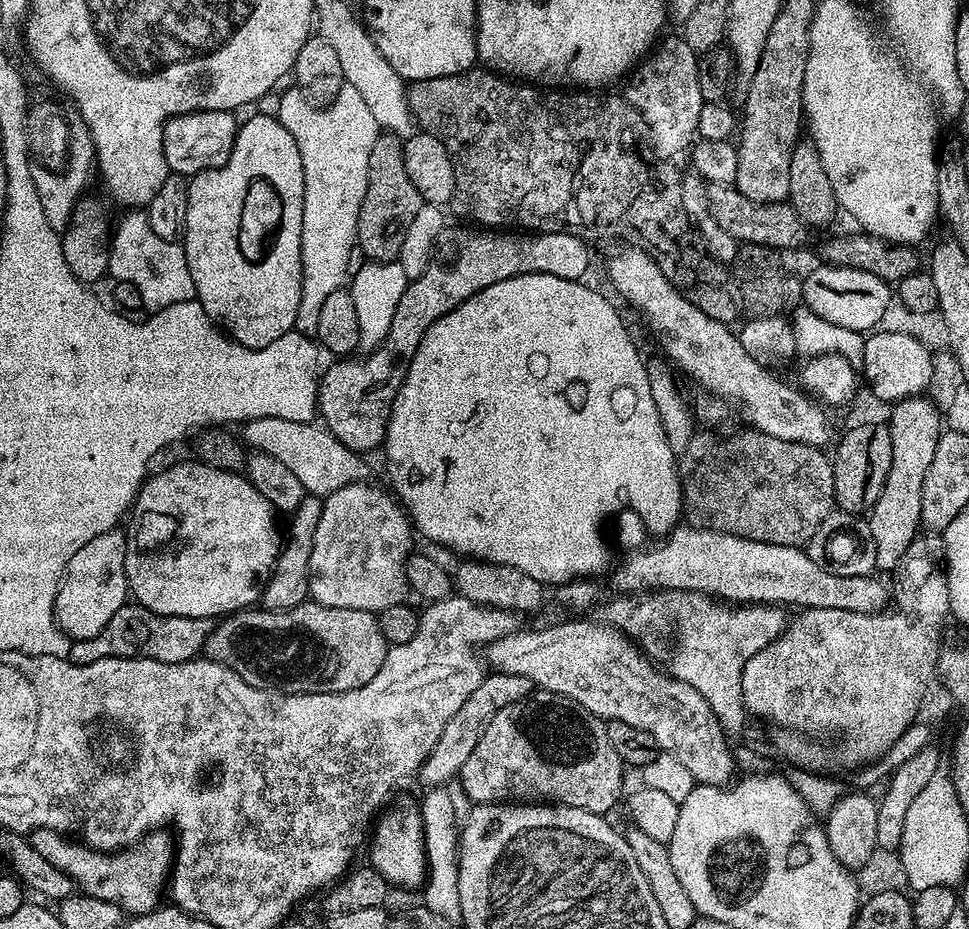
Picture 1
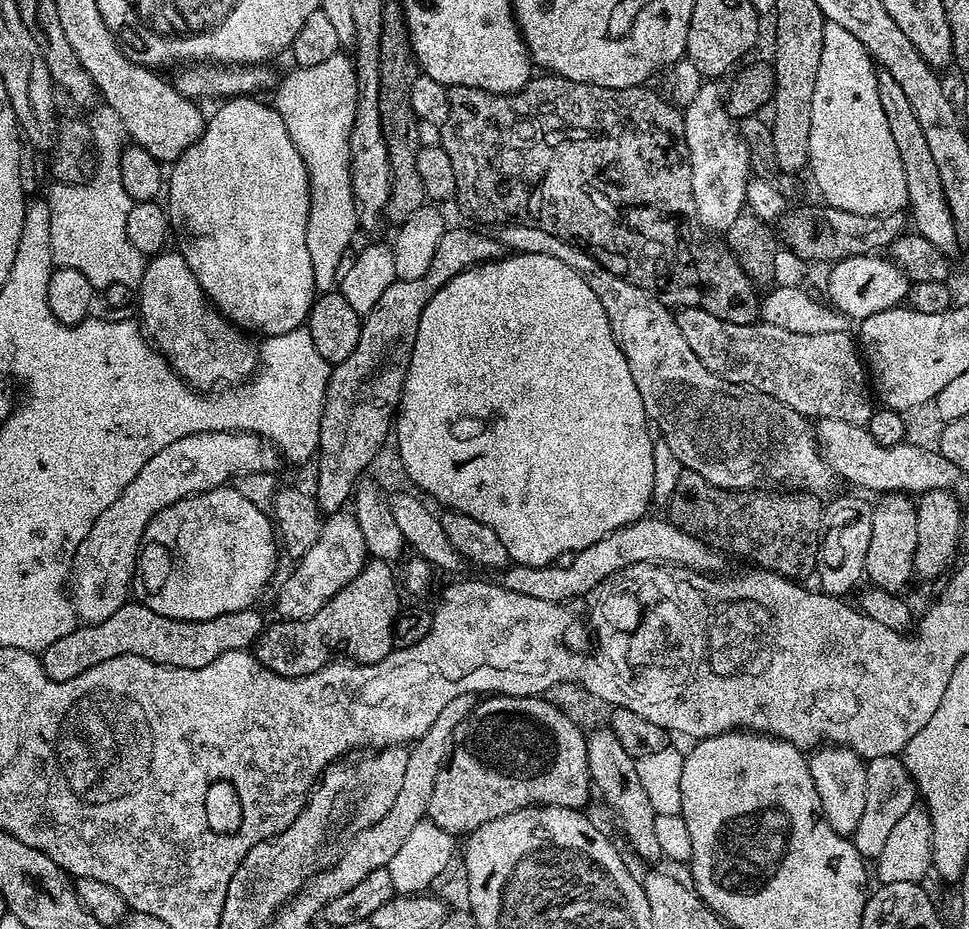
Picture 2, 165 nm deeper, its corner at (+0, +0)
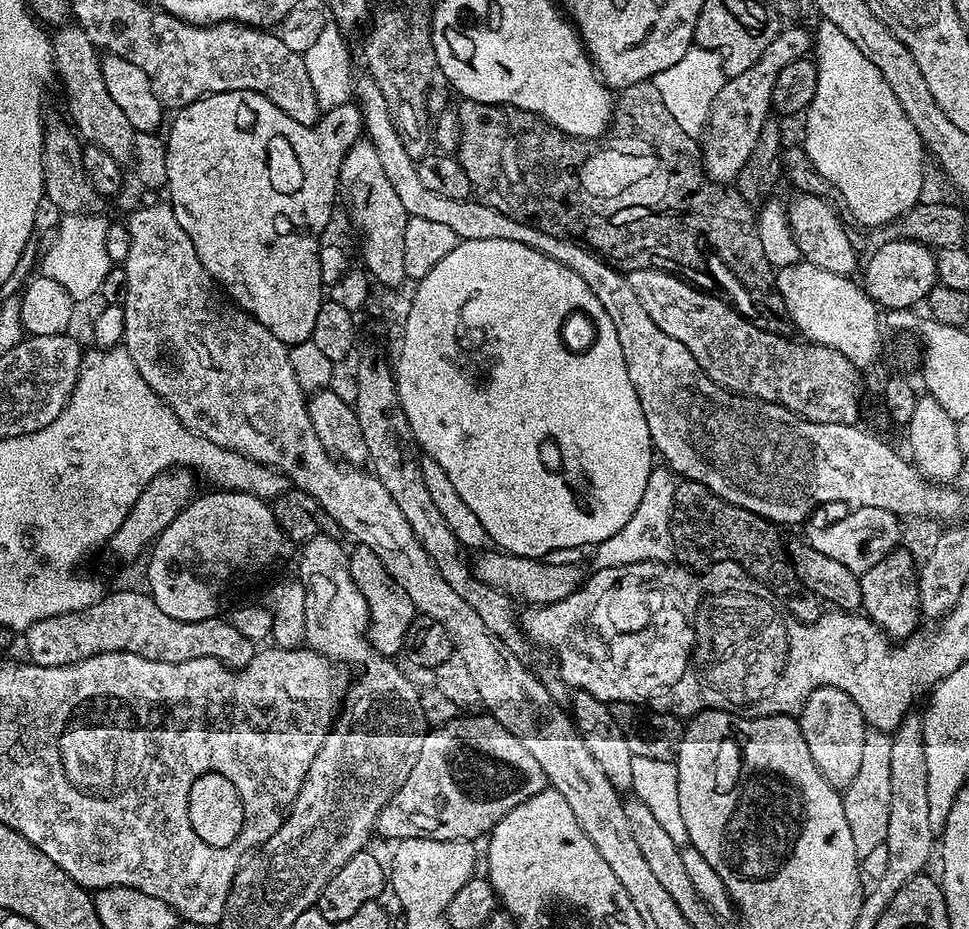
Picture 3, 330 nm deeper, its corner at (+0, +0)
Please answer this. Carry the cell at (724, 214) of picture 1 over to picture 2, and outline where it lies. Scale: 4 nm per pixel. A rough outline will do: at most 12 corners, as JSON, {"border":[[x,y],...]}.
{"border":[[789,211],[783,247],[828,266],[880,254],[906,232],[903,211]]}

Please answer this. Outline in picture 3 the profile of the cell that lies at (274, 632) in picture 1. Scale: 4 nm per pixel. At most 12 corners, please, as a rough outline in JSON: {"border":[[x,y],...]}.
{"border":[[353,547],[350,574],[366,598],[368,640],[404,651],[418,615],[374,550]]}

